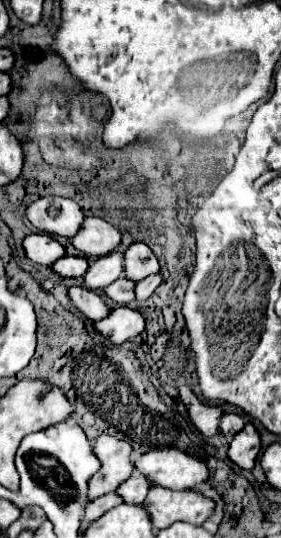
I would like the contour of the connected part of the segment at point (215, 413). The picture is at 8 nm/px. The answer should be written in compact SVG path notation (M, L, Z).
M179 386L179 398L189 410L189 420L193 426L203 434L203 436L213 436L219 430L219 418L221 418L221 408L219 406L209 406L195 398L189 386Z

